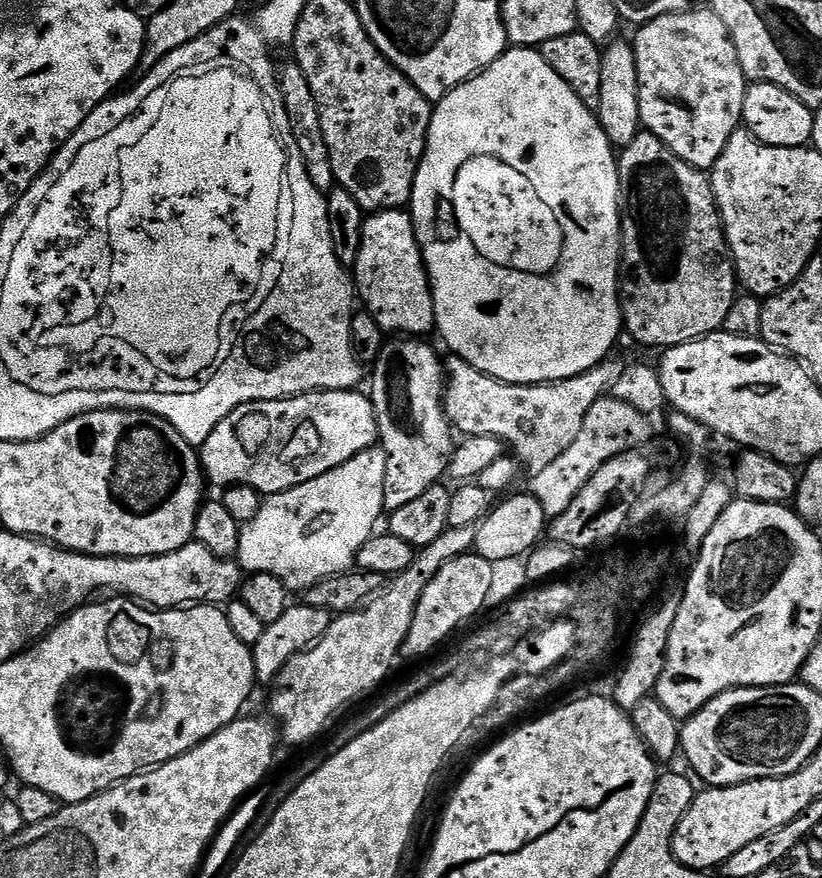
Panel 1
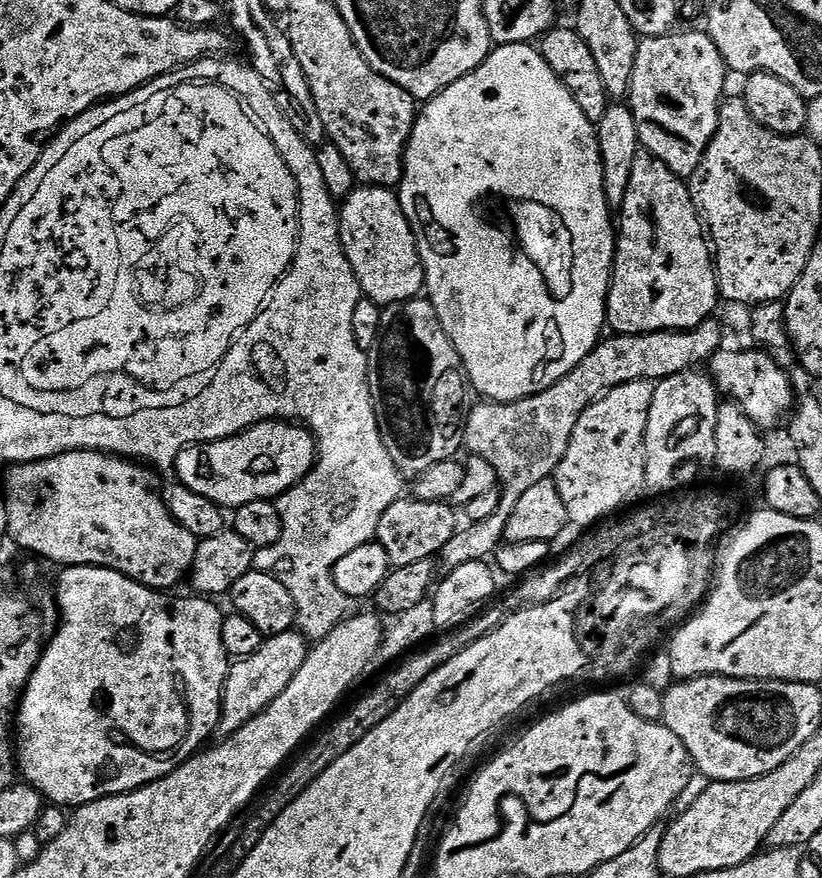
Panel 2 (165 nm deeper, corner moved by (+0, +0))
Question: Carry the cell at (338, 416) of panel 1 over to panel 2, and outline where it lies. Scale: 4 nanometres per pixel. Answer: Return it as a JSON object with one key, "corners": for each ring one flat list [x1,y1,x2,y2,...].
{"corners":[[283,418,250,424,237,436,193,444,176,455,175,479,190,486,194,494,210,498,225,510,235,510,255,500,275,501,300,480,305,480,316,464,315,436,299,422]]}

